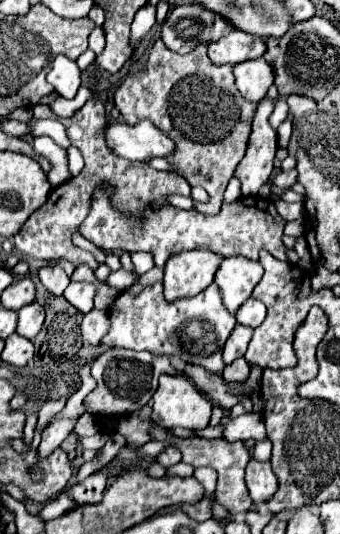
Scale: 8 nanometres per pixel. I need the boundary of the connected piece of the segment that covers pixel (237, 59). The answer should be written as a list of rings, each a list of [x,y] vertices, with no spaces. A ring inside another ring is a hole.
[[[229,31],[219,41],[209,43],[207,55],[213,63],[223,65],[237,65],[247,59],[257,59],[265,53],[265,41],[259,41],[259,37],[251,37],[247,33],[235,33]]]

